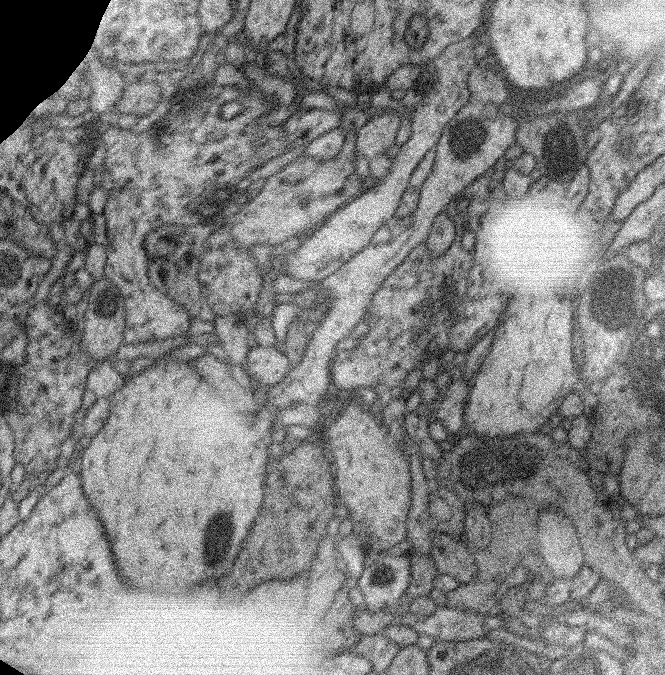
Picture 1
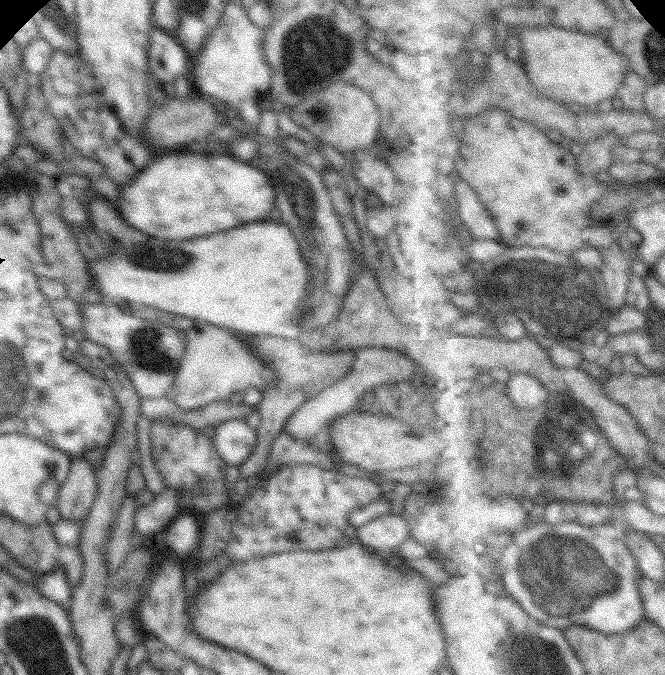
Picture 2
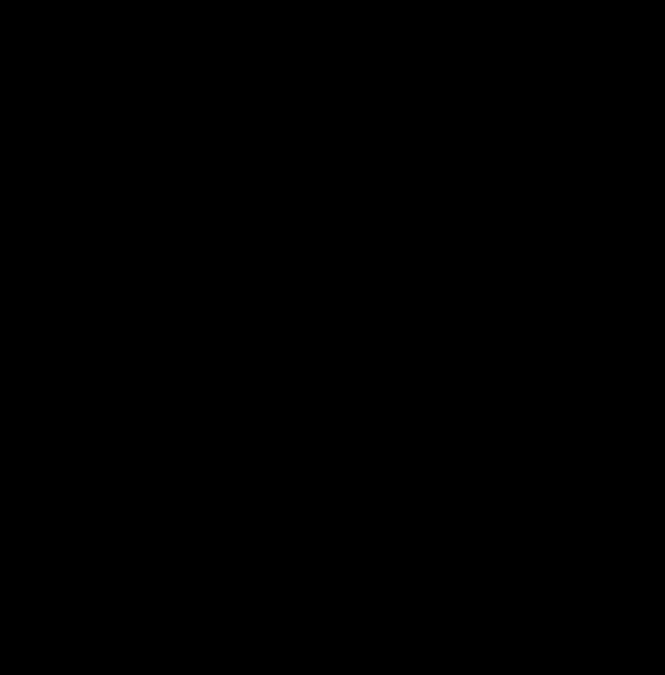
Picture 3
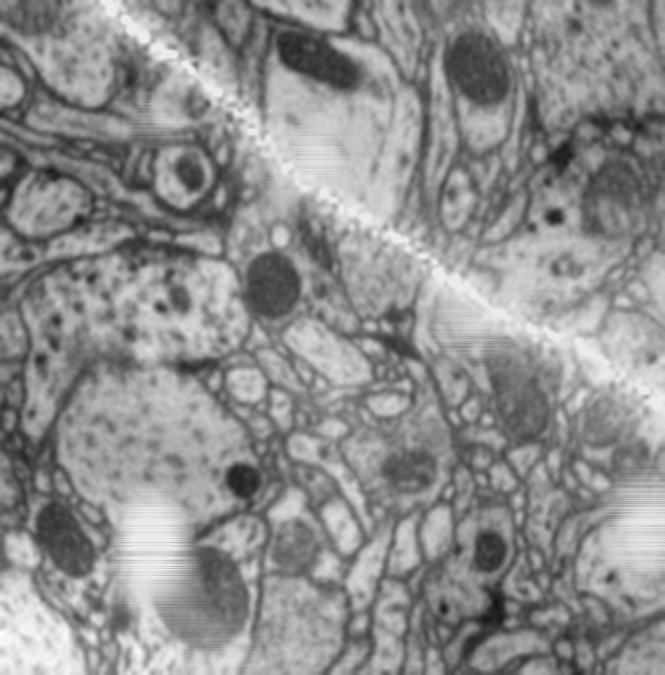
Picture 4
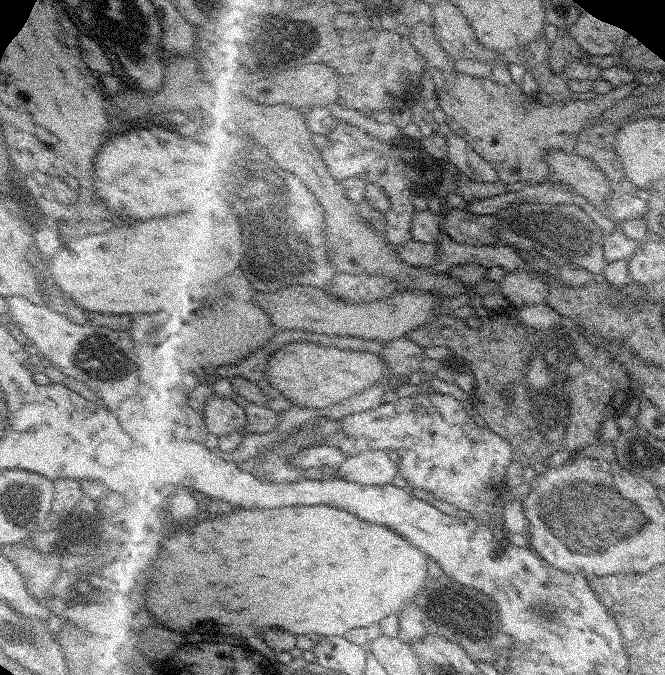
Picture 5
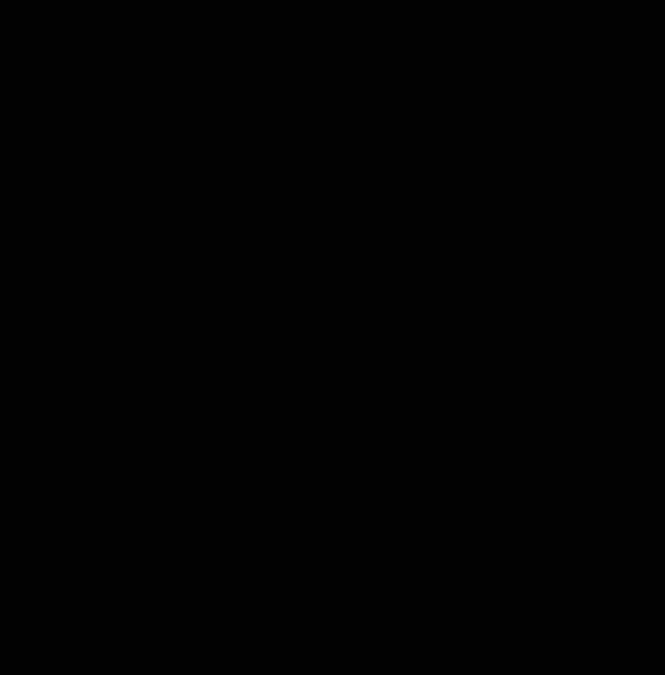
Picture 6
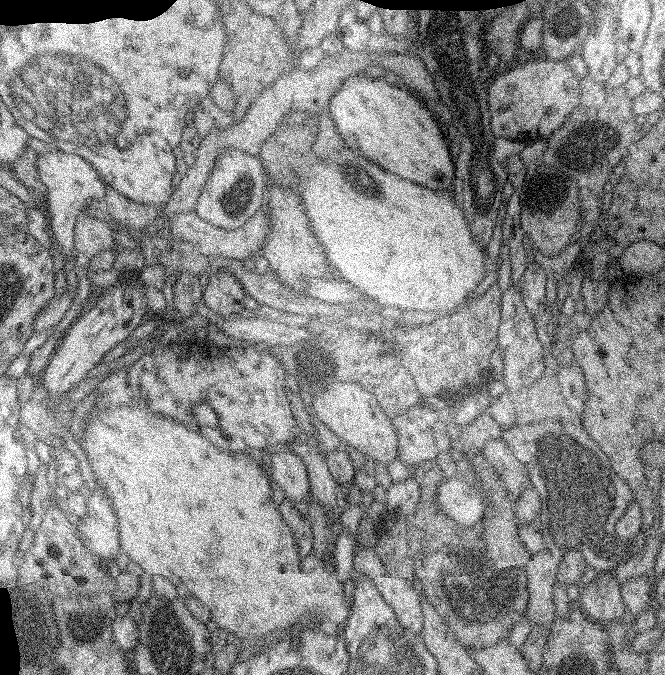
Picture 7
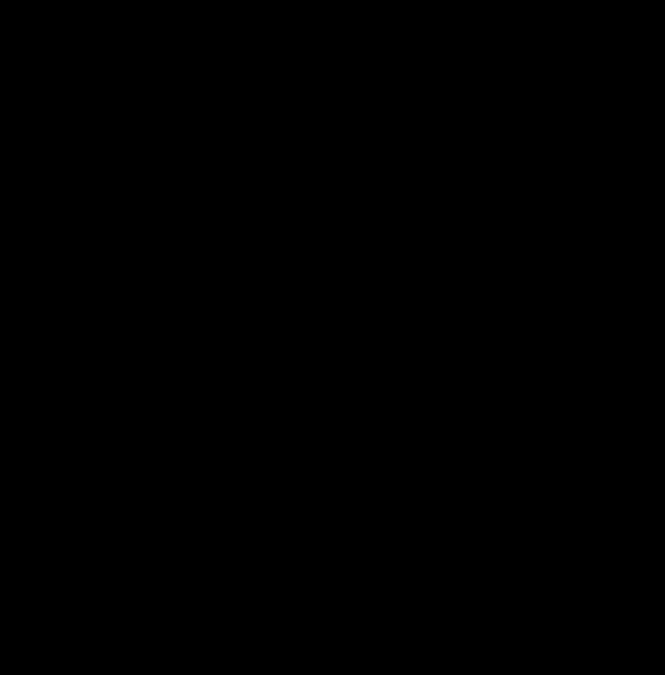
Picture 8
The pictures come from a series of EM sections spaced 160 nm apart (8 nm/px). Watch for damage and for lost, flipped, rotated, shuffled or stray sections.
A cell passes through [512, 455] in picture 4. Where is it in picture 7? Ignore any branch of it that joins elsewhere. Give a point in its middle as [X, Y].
[641, 565]

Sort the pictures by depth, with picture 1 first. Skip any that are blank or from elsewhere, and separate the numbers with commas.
1, 4, 7, 2, 5

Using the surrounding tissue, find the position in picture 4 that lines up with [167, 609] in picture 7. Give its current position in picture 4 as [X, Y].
[62, 515]

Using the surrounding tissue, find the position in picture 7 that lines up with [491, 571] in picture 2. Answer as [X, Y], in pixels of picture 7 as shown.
[345, 618]

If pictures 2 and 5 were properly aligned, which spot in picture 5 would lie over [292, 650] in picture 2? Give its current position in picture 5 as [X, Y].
[304, 598]

